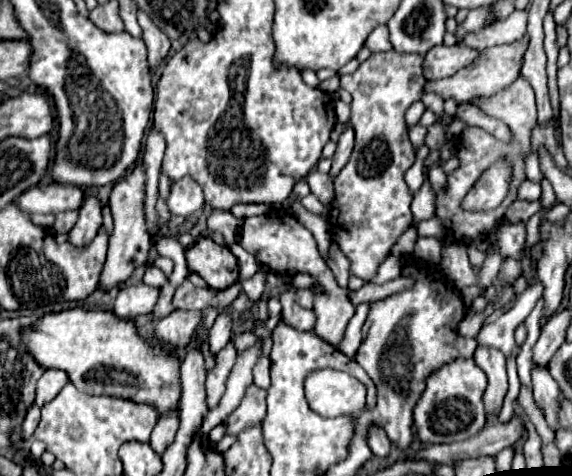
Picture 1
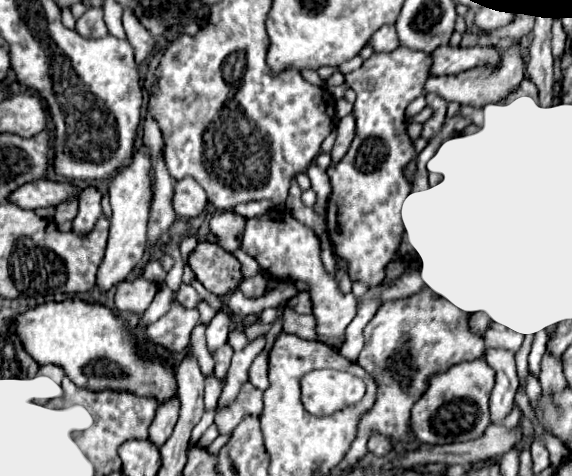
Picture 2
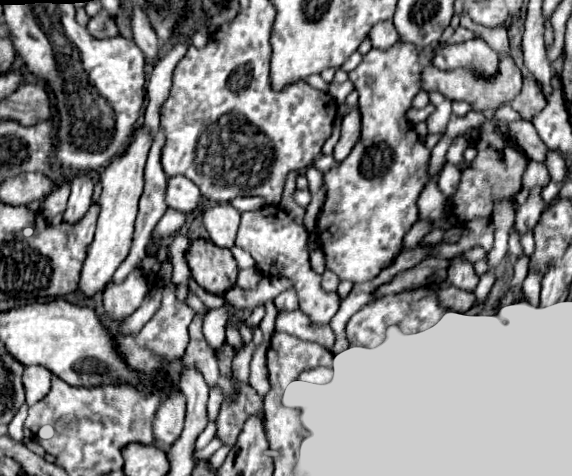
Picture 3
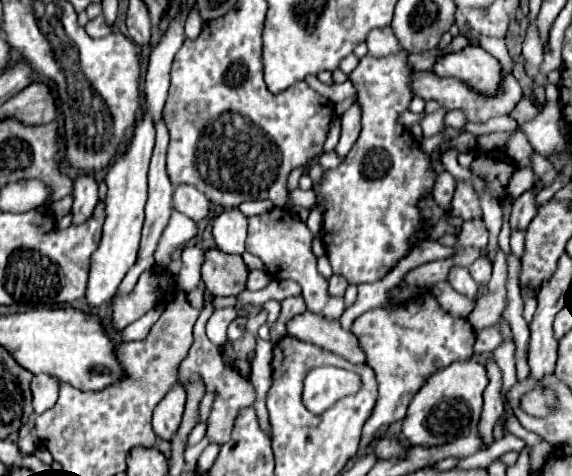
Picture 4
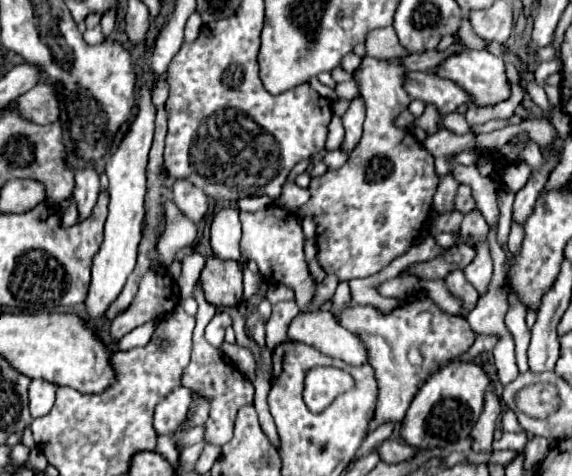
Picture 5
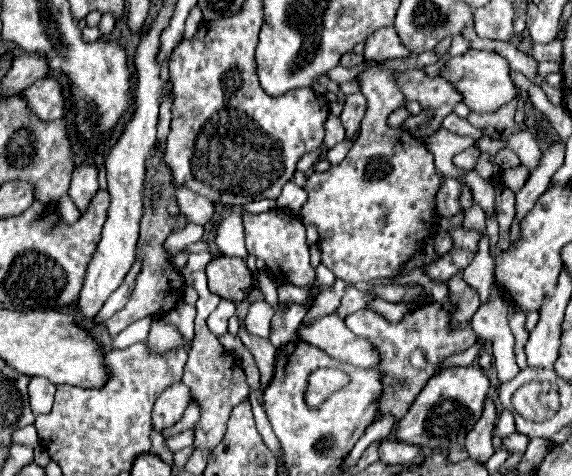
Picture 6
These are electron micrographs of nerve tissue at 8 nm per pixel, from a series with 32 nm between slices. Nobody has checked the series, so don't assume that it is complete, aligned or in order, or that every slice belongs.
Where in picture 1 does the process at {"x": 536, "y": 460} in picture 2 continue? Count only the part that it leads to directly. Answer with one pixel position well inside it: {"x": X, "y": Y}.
{"x": 532, "y": 449}

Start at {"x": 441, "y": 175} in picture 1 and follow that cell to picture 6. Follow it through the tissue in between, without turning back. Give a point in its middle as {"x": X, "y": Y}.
{"x": 448, "y": 200}

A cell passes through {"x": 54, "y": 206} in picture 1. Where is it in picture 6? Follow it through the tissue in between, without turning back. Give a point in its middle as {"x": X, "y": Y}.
{"x": 11, "y": 199}

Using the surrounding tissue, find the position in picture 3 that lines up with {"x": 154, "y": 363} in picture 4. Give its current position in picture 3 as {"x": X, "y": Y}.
{"x": 150, "y": 361}

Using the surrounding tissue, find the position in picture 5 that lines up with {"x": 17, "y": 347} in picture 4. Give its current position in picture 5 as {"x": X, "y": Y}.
{"x": 19, "y": 350}

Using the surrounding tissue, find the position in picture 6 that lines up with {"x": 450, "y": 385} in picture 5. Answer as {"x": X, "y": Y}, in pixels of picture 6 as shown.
{"x": 451, "y": 386}

